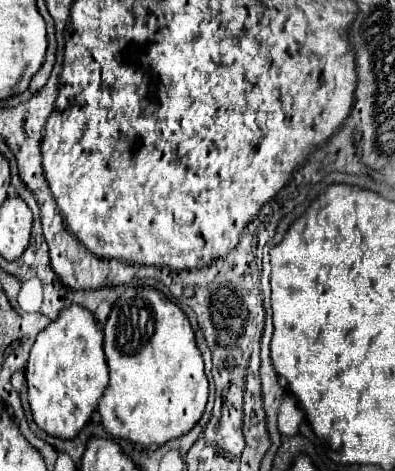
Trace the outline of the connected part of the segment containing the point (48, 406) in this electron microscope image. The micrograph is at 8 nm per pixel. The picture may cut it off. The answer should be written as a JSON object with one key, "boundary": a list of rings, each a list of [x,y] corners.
{"boundary":[[[79,306],[61,310],[59,318],[39,332],[29,354],[25,378],[33,422],[49,436],[63,440],[75,438],[91,418],[109,384],[103,332],[95,316]]]}

